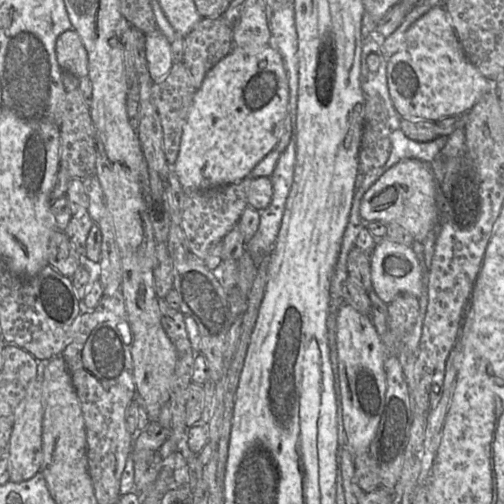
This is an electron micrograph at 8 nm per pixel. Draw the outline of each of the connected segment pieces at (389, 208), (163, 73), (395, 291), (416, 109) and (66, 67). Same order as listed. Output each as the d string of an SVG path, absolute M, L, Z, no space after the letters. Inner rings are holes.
M404 159L384 172L363 195L360 217L364 223L379 221L397 223L408 230L416 241L425 241L437 222L437 183L432 163Z
M159 30L145 35L149 73L153 82L159 83L169 74L173 65L171 45Z
M387 238L377 241L376 247L370 255L372 288L375 294L385 304L389 304L402 294L420 298L424 291L424 270L413 248Z
M433 7L414 21L404 34L400 49L386 59L390 97L400 118L436 122L446 117L461 117L493 88L466 57L444 7Z
M74 30L63 32L56 40L57 62L63 72L69 72L77 78L88 78L87 51Z

